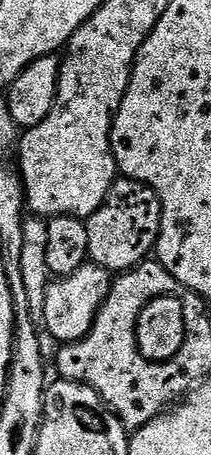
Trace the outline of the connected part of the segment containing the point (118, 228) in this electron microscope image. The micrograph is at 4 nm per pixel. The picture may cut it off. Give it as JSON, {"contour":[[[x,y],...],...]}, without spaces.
{"contour":[[[118,178],[114,180],[103,206],[87,220],[87,246],[89,260],[103,266],[110,274],[130,272],[136,264],[143,264],[150,259],[151,253],[157,247],[157,235],[161,229],[161,203],[155,194],[143,182]]]}

